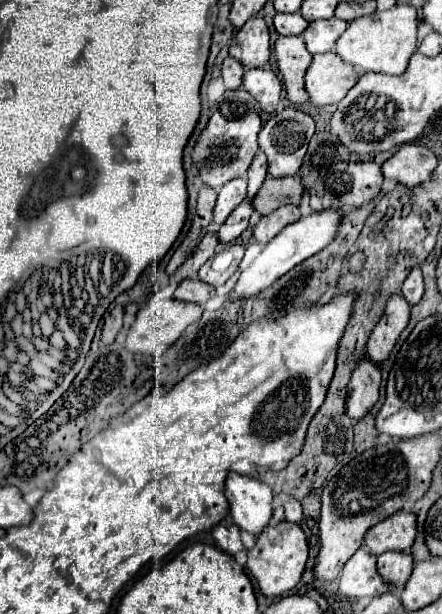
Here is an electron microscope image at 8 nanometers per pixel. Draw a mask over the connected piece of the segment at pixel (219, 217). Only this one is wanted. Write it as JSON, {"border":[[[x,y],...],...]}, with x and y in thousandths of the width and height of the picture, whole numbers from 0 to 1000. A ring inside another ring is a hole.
{"border":[[[543,287],[543,290],[529,290],[520,296],[511,296],[498,309],[493,309],[493,326],[489,326],[489,339],[484,339],[484,355],[480,362],[471,365],[471,378],[489,378],[507,358],[520,352],[520,345],[557,326],[557,296],[561,290],[557,287]]]}

